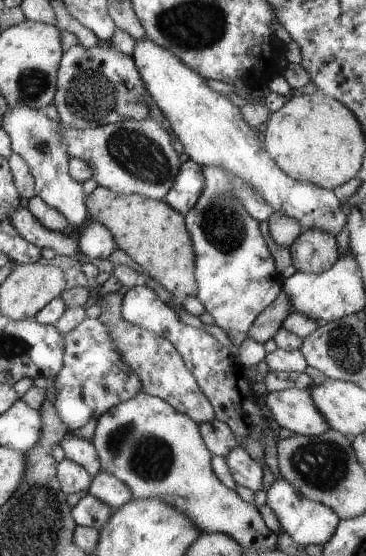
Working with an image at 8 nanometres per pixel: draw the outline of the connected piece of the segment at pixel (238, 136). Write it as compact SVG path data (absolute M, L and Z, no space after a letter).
M149 37L143 40L136 40L133 52L131 53L133 62L145 83L147 92L159 110L166 118L166 126L176 136L177 140L183 144L184 152L188 154L189 159L194 160L197 164L217 165L227 169L233 177L241 177L248 183L252 184L268 202L274 212L288 214L296 221L302 224L302 228L320 228L335 236L340 233L346 224L346 215L341 209L341 201L332 190L327 190L307 181L298 181L287 176L267 154L267 151L261 151L258 136L253 134L253 128L250 127L245 119L241 116L240 108L235 105L227 96L215 91L207 85L205 79L194 71L188 64L185 64L176 54L173 54L168 48L163 48Z

